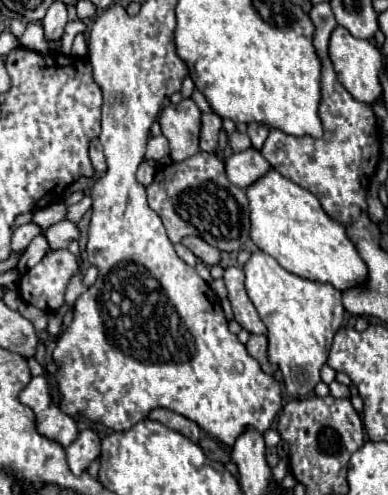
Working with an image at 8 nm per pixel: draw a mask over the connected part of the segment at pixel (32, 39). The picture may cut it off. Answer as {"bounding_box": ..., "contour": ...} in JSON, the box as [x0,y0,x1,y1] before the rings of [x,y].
{"bounding_box":[19,23,61,51],"contour":[[[27,23],[25,33],[19,37],[19,43],[33,51],[49,51],[49,49],[59,51],[61,49],[61,39],[53,39],[53,41],[45,39],[41,23]]]}

